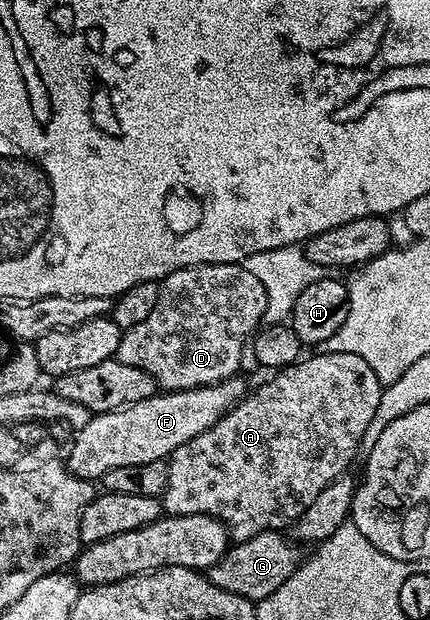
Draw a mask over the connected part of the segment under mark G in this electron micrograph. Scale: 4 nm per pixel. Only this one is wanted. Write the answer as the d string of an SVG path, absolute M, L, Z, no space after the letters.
M278 530L261 532L247 540L231 543L220 562L216 562L208 570L212 586L220 586L220 590L240 594L240 598L255 602L268 598L272 590L278 590L297 570L300 563L297 547L299 545L293 539L287 538Z

